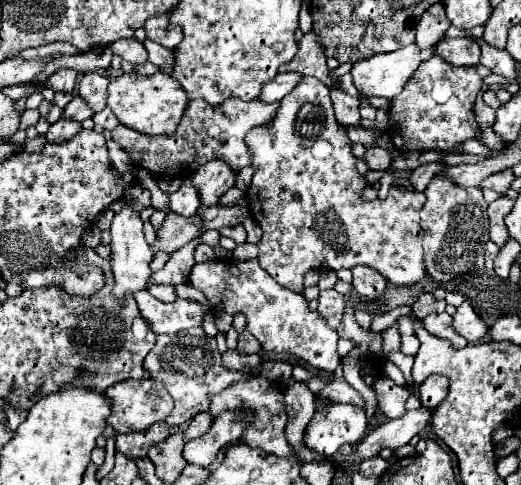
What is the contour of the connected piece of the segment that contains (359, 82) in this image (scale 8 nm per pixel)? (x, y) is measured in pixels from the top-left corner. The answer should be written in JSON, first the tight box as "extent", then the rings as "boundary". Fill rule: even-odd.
{"extent":[350,44,420,98],"boundary":[[[408,44],[400,50],[356,62],[350,74],[354,78],[354,86],[364,98],[394,98],[402,92],[418,66],[420,50],[416,44]]]}

